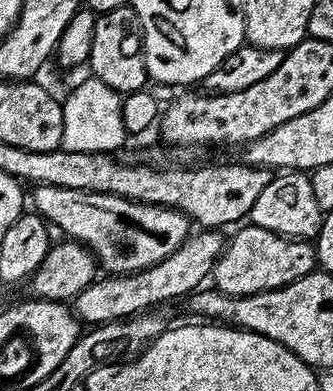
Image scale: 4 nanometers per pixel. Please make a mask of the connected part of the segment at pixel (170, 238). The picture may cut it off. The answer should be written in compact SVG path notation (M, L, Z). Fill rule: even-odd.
M55 184L34 185L32 209L40 214L54 231L62 230L66 239L82 243L97 259L97 265L109 274L134 274L140 270L159 264L179 244L183 244L191 233L190 219L177 210L168 210L165 206L152 206L142 202L132 202L114 194L83 192L79 188L59 188Z

